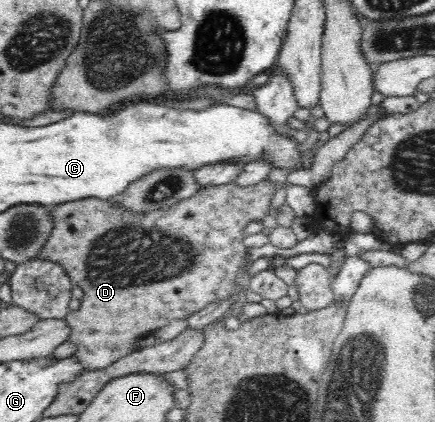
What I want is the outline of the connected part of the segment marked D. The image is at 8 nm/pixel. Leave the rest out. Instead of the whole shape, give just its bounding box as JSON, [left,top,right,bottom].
[38,178,277,370]

